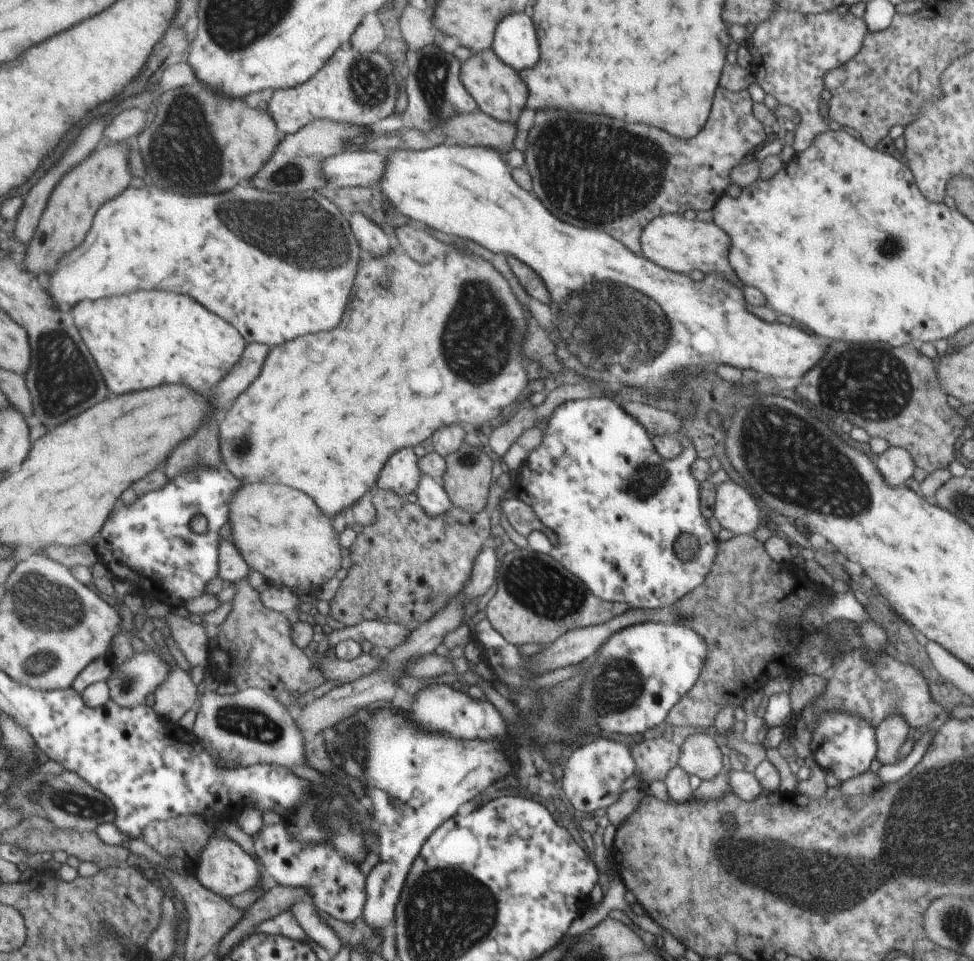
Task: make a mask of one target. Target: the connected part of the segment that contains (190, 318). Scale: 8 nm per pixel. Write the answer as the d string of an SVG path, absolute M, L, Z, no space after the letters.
M135 292L129 296L105 298L101 302L87 300L79 308L75 308L73 314L77 320L77 328L81 328L85 344L89 344L89 350L97 360L97 366L101 368L101 372L105 372L109 390L119 396L163 384L185 384L199 394L207 394L236 367L248 345L237 328L233 328L231 332L231 324L221 316L209 312L189 296L173 292Z

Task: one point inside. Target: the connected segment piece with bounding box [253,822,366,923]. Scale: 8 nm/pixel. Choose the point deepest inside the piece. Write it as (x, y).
(338, 887)

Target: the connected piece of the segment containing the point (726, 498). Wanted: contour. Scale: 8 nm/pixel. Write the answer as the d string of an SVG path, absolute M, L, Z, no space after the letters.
M729 479L717 484L714 490L712 514L720 528L734 535L752 535L759 522L763 522L755 496Z

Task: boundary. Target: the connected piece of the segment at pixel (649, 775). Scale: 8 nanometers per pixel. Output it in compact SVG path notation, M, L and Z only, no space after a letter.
M663 737L635 742L631 753L636 763L636 772L632 775L634 784L644 788L653 781L663 781L680 758L680 748Z

